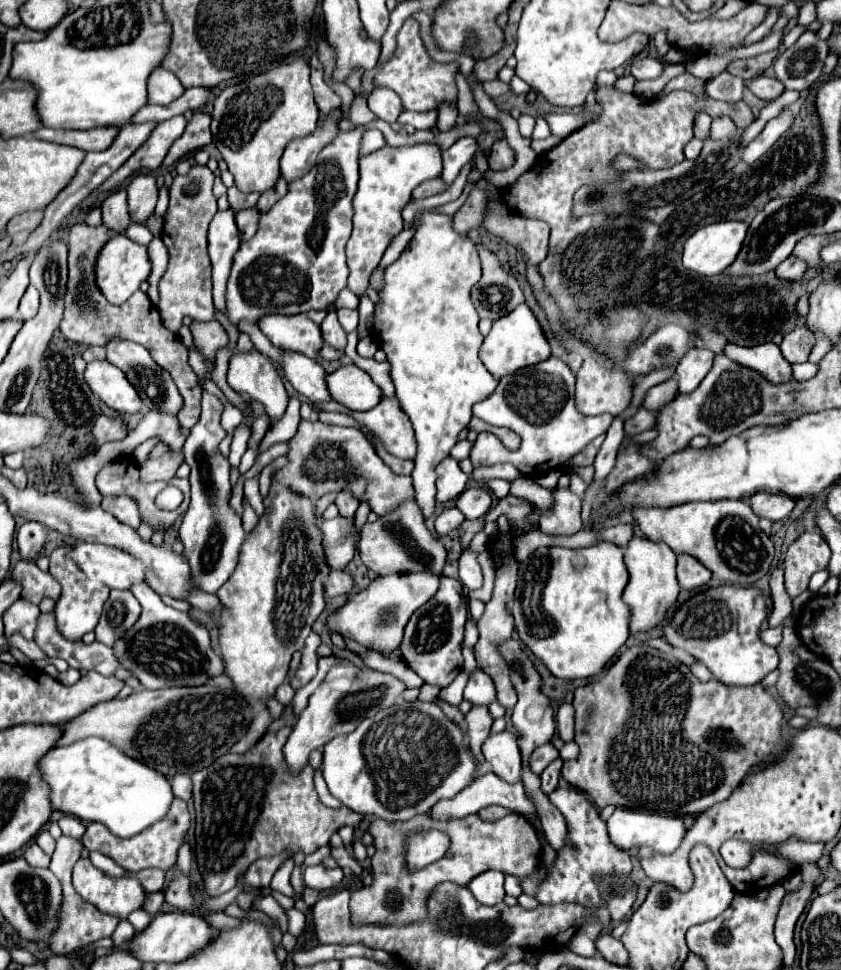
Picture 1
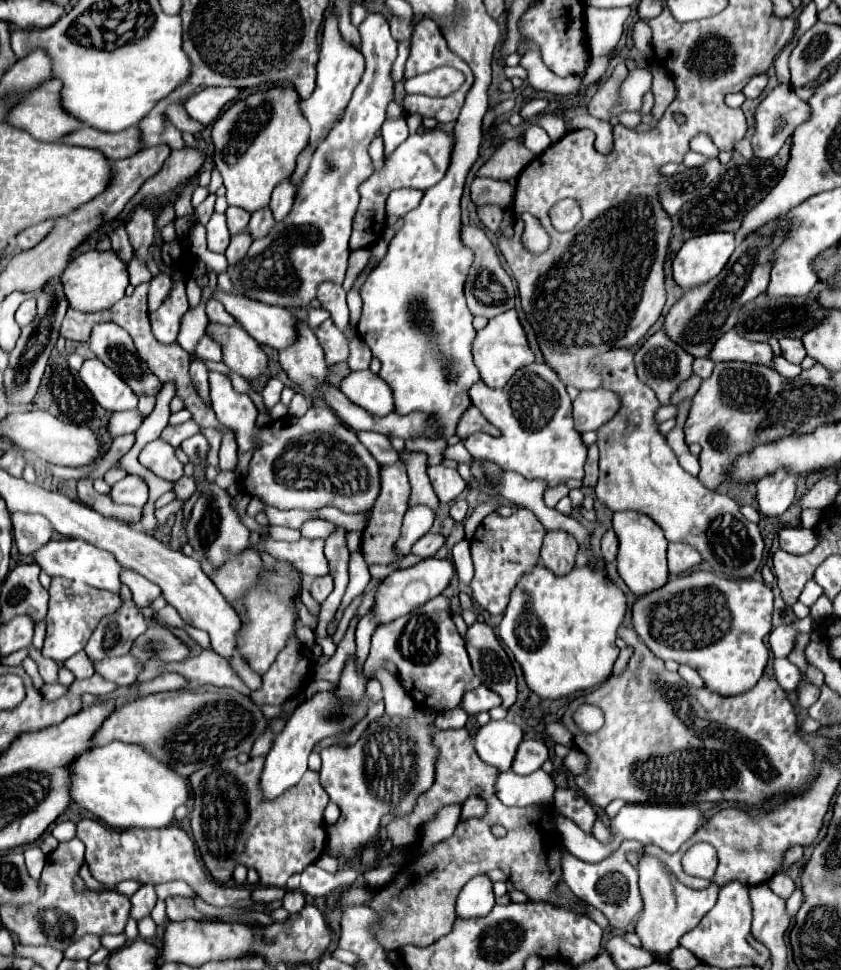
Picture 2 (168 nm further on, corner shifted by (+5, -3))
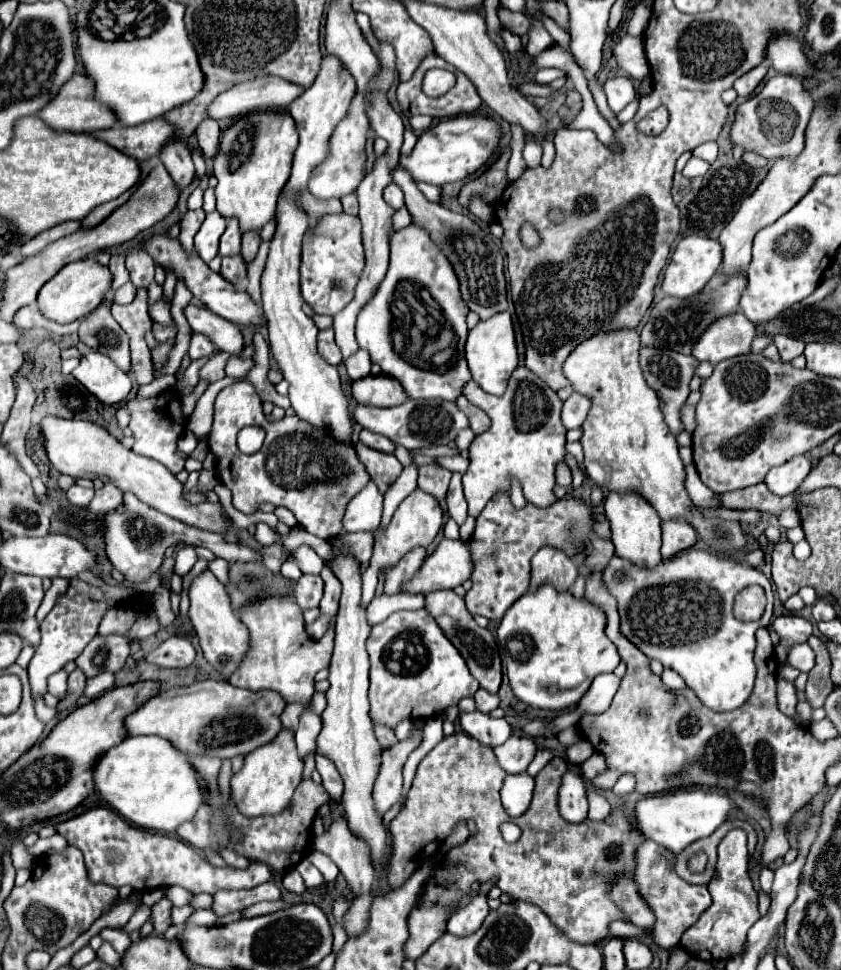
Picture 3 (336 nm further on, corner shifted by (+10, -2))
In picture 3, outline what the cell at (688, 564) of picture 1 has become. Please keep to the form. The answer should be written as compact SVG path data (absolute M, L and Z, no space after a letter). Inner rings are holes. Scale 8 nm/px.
M671 519L663 523L663 547L661 555L663 559L671 559L683 549L689 549L695 545L695 529L683 521L683 519Z

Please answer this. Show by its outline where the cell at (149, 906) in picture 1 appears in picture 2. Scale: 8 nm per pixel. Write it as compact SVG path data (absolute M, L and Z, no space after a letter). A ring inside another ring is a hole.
M146 916L146 918L142 918L138 922L138 930L140 930L140 936L142 938L150 938L150 936L156 934L156 922L150 916Z

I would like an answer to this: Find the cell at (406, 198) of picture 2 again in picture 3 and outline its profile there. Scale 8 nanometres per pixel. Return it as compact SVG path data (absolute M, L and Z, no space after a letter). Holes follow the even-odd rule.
M387 185L383 189L383 199L393 207L393 209L401 209L405 205L405 199L403 199L403 191L397 187L397 185Z

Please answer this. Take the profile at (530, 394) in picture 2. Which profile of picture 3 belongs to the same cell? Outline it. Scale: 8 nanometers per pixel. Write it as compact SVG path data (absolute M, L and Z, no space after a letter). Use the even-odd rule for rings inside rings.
M519 365L511 379L509 379L509 387L505 391L505 395L495 397L485 393L475 381L469 381L463 389L463 395L477 407L481 407L489 419L491 419L491 427L487 429L487 433L481 433L473 439L471 447L469 447L469 469L463 475L463 487L465 487L465 499L469 503L469 515L471 517L479 517L479 513L485 509L487 501L497 493L497 491L509 491L509 477L515 475L525 491L525 499L537 507L549 507L555 501L553 495L553 485L555 485L555 465L559 461L565 461L565 433L567 429L561 423L561 399L557 397L557 393L547 387L533 371L529 371L525 365Z

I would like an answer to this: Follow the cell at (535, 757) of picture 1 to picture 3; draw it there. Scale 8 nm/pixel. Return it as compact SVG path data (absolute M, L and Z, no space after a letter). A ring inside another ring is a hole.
M511 735L503 745L497 745L493 751L499 767L503 767L507 773L525 773L527 765L535 757L537 747L529 737Z

